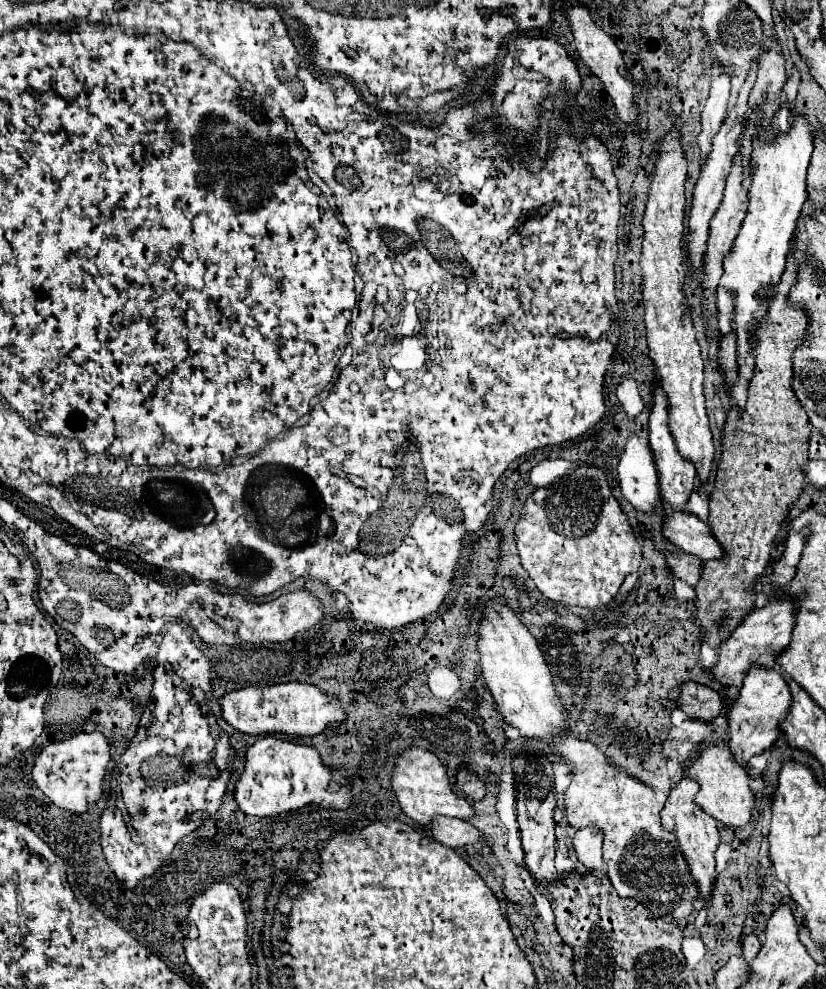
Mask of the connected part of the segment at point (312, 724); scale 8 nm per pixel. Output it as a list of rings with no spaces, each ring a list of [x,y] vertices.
[[[277,683],[265,687],[243,687],[221,699],[223,717],[247,735],[317,735],[325,727],[347,721],[347,711],[337,695],[325,693],[309,683]]]

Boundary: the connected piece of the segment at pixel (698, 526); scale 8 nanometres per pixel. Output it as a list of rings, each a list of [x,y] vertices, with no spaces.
[[[691,513],[667,515],[663,521],[663,535],[679,549],[701,557],[703,561],[725,557],[725,549],[715,539],[711,527]]]

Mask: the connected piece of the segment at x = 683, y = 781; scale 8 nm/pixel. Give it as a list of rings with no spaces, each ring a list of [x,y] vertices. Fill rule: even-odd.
[[[681,777],[673,791],[669,793],[669,799],[665,803],[665,809],[661,811],[663,819],[663,829],[671,831],[679,839],[679,847],[689,861],[691,875],[699,885],[699,897],[709,899],[715,883],[715,851],[719,847],[719,831],[717,831],[717,821],[711,819],[699,805],[695,805],[695,791],[699,791],[699,783],[693,779]]]

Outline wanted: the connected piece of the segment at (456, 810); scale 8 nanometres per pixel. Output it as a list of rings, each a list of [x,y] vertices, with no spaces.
[[[411,747],[403,751],[393,771],[393,791],[397,793],[403,813],[409,815],[421,827],[429,827],[437,817],[457,817],[463,821],[469,821],[471,817],[475,817],[475,809],[471,807],[471,803],[465,797],[459,797],[457,793],[453,793],[453,785],[447,775],[447,769],[437,759],[437,755],[419,747]]]

